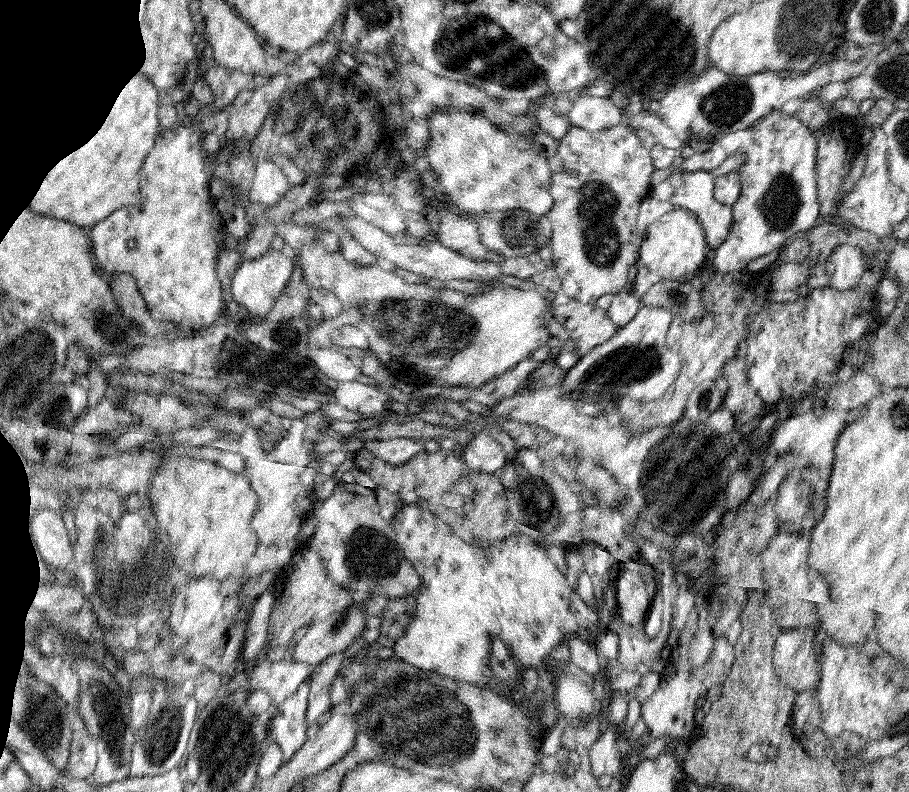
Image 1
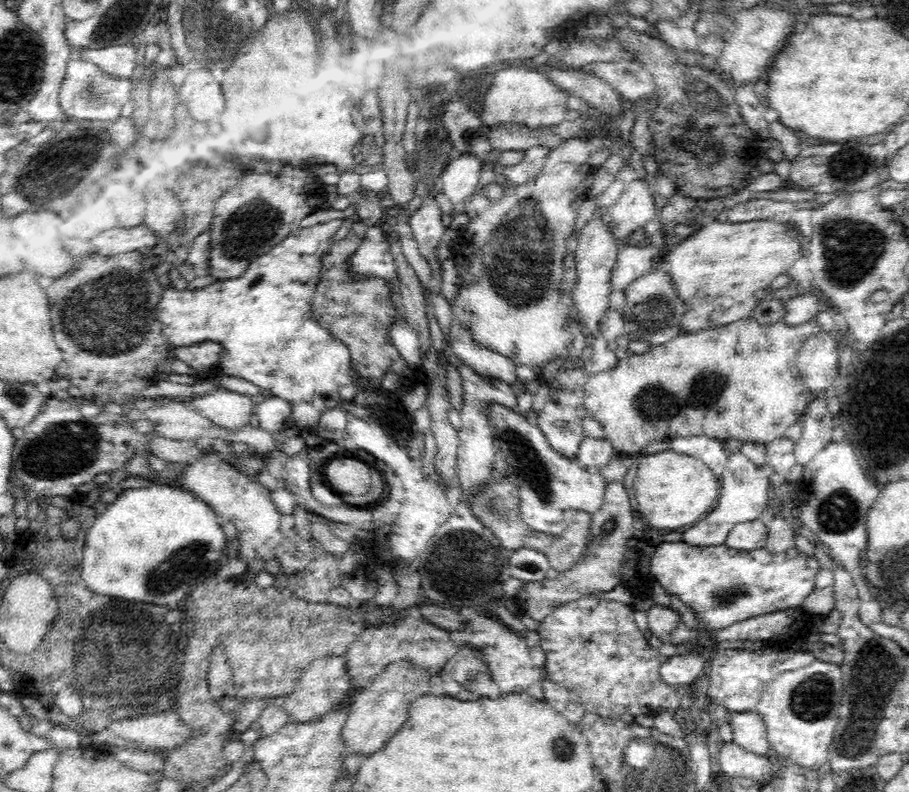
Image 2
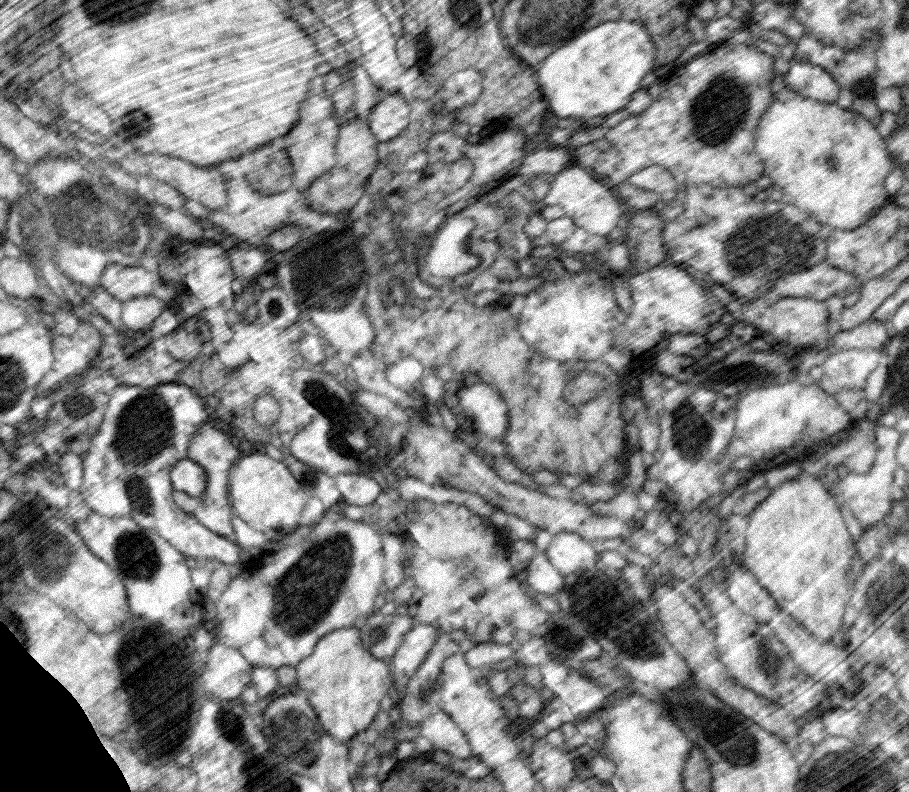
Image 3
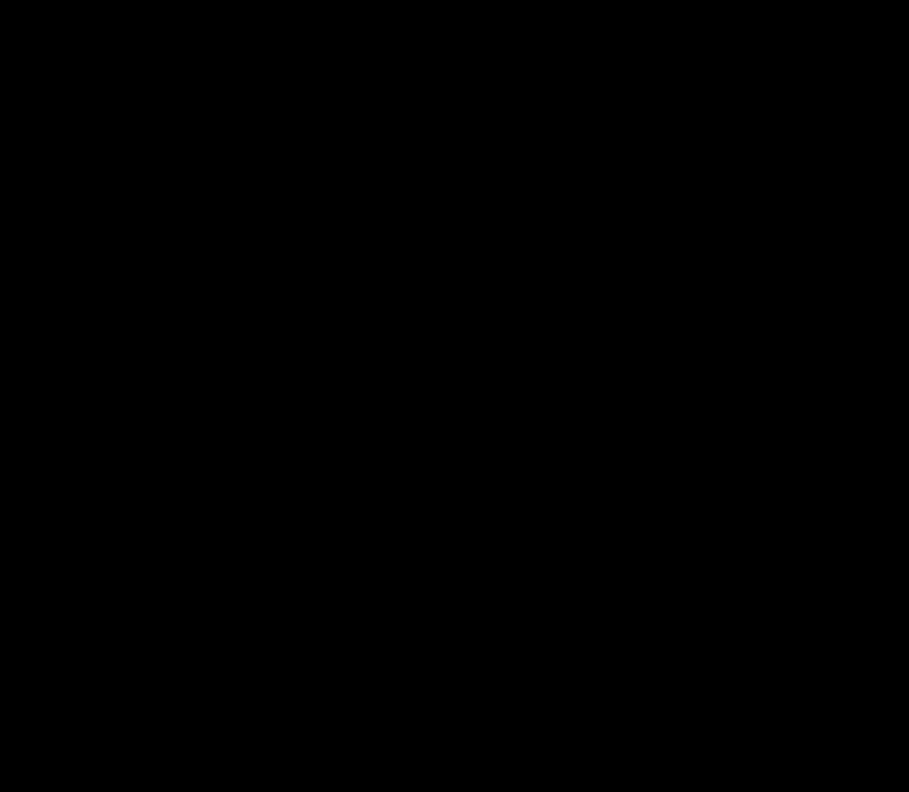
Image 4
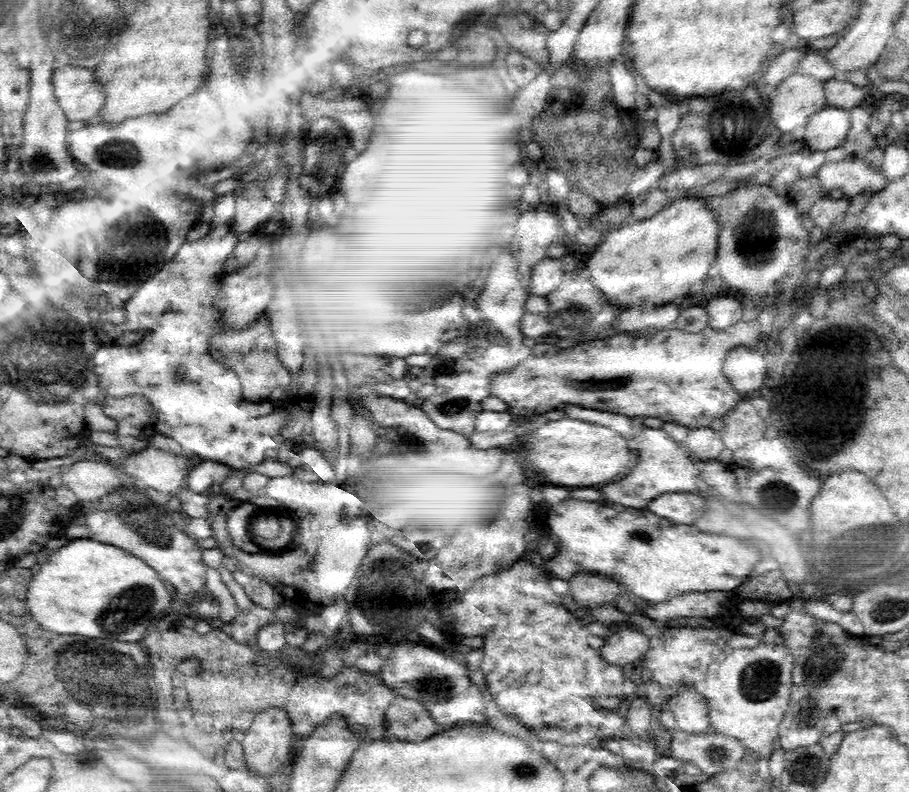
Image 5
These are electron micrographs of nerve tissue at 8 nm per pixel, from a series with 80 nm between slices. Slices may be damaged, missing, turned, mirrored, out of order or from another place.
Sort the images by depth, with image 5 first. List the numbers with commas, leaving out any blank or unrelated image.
5, 2, 1, 3

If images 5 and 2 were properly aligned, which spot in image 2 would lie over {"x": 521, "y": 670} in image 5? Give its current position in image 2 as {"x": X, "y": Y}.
{"x": 572, "y": 653}

